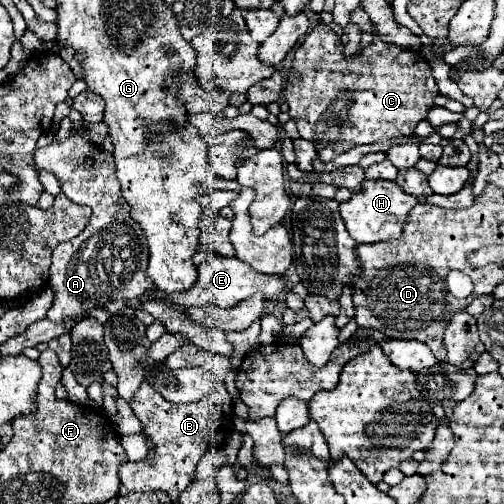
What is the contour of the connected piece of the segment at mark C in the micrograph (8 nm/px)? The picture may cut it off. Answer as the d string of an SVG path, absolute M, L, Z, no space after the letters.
M319 23L295 51L283 95L299 135L315 143L323 163L357 145L411 135L417 123L427 119L439 95L433 69L419 51L385 43L375 25L371 25L371 35L371 45L347 57L345 43L325 23Z

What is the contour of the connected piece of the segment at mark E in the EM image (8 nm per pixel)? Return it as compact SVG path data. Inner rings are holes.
M213 255L211 259L203 261L197 267L197 283L191 287L191 291L185 291L183 295L175 295L175 303L183 307L201 307L201 305L233 307L253 293L261 293L265 297L281 297L287 293L287 279L283 275L257 273L253 267L239 261L237 257Z

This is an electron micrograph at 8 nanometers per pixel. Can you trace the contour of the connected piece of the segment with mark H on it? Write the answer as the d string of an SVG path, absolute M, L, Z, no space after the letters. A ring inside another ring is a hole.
M365 181L363 191L357 195L351 195L351 201L341 203L339 211L343 215L349 235L357 243L377 243L377 241L399 237L403 231L403 225L409 219L411 209L417 203L419 201L413 195L403 193L403 189L397 187L393 181Z

